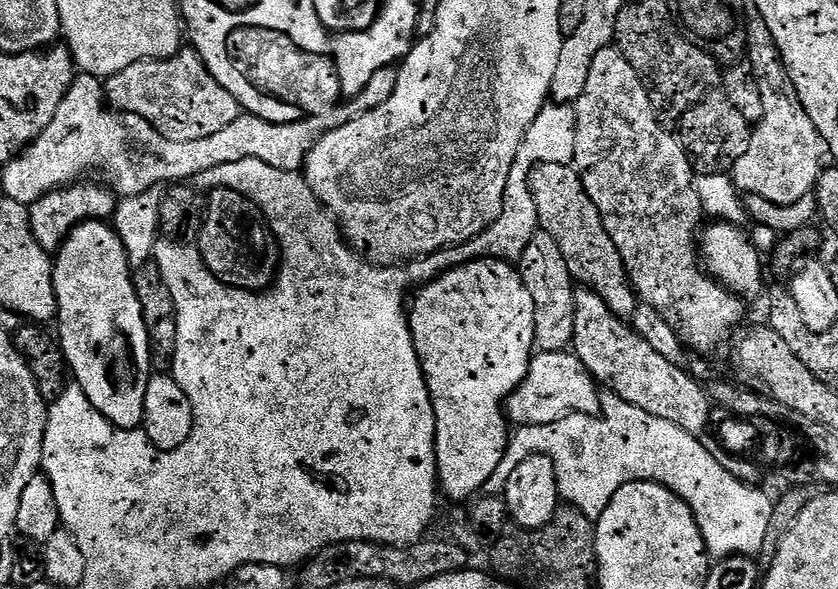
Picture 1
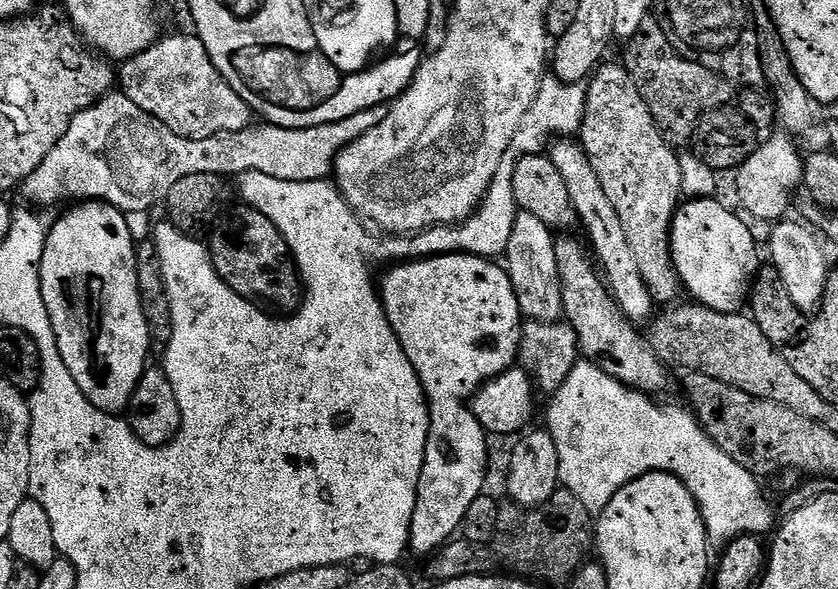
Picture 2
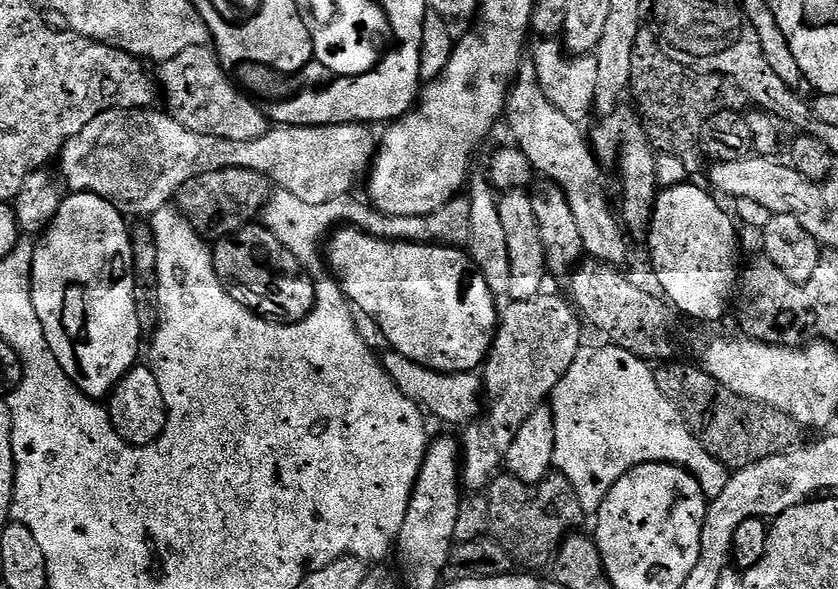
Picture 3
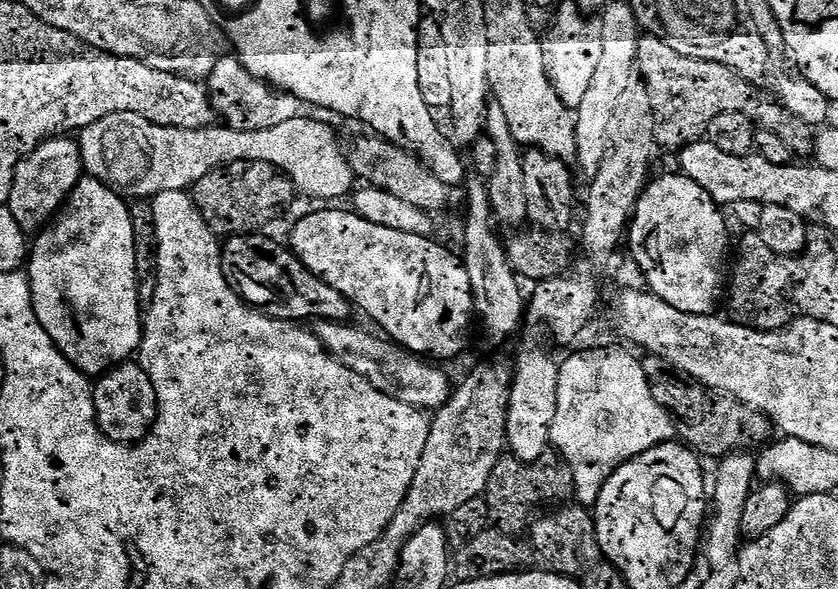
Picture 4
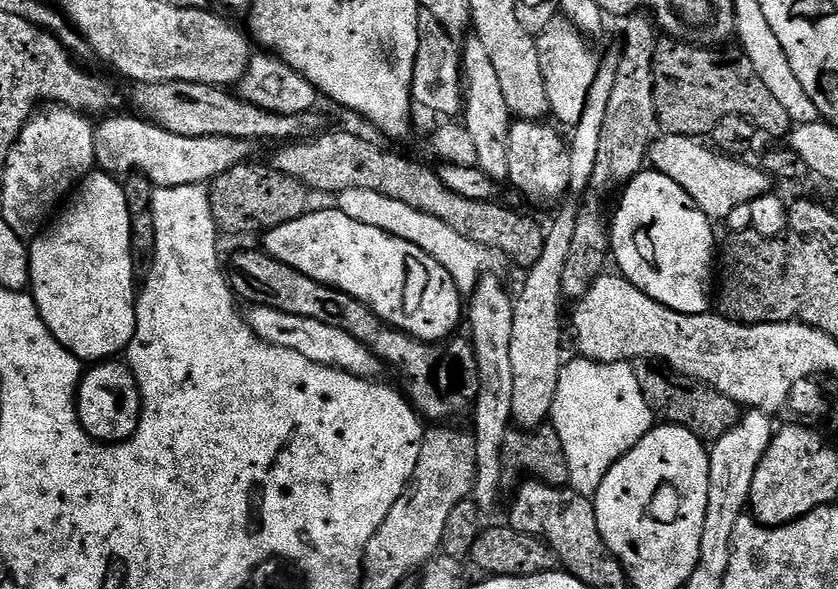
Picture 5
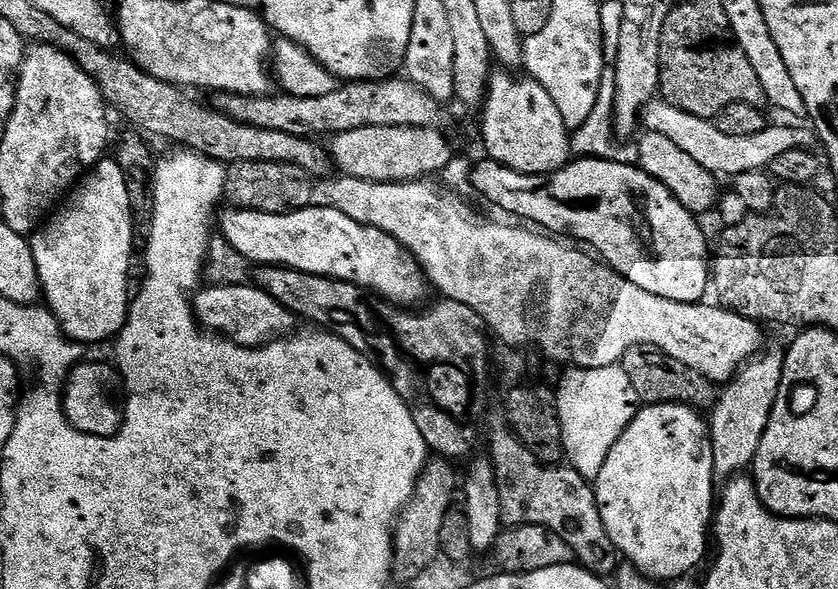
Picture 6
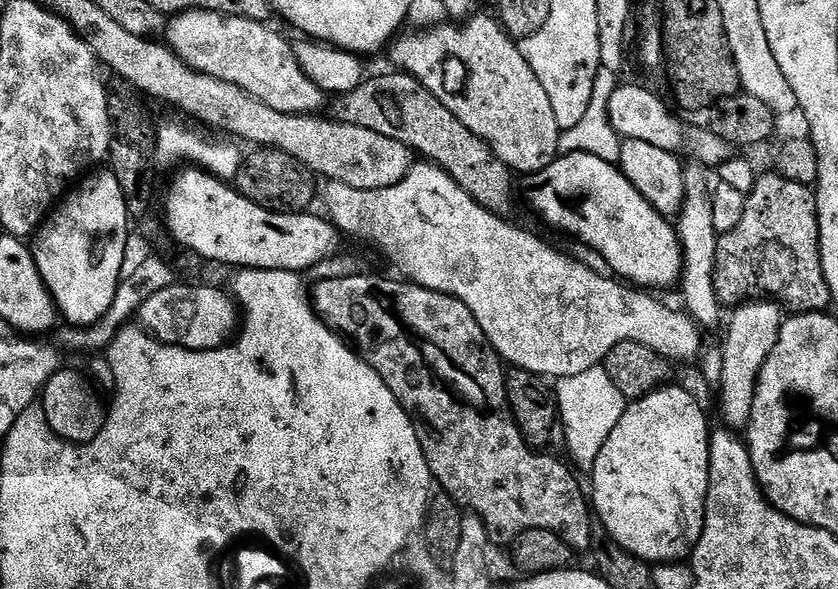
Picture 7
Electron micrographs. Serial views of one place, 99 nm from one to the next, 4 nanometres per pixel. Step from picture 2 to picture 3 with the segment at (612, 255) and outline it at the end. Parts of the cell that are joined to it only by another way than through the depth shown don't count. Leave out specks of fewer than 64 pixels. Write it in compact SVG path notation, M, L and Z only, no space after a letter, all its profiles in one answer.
M531 62L521 63L520 71L508 90L506 124L507 120L508 128L516 139L513 140L515 147L519 148L522 154L526 154L533 169L543 179L551 180L566 194L570 210L578 221L585 253L591 259L601 260L604 264L623 265L623 260L628 256L629 237L613 205L612 208L608 205L608 196L604 193L605 169L596 159L589 137L583 132L585 129L570 122L570 118L566 118L566 114L562 114L558 106L548 101L540 88L540 80L536 77L536 67Z

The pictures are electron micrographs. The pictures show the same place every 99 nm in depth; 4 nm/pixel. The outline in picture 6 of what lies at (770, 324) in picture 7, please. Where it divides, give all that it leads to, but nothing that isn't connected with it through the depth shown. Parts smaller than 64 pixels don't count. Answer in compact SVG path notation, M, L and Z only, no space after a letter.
M779 351L764 355L759 355L741 367L731 383L725 387L729 388L721 394L720 401L712 412L710 435L717 481L742 471L747 464L749 467L755 461L768 420L778 403L776 395L782 389L784 360Z

